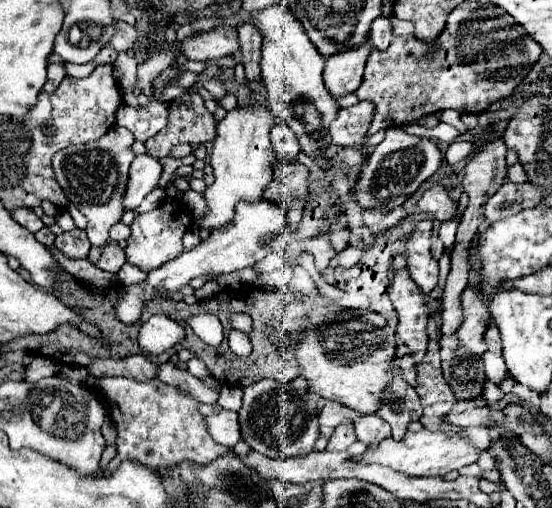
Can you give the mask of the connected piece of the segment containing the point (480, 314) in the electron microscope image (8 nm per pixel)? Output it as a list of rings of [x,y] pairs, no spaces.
[[[466,288],[460,296],[460,302],[462,302],[464,320],[454,332],[454,336],[470,352],[482,354],[486,352],[486,344],[482,342],[482,330],[486,330],[486,326],[490,324],[490,314],[486,310],[486,304],[482,302],[482,296],[478,294],[476,288],[474,290]]]

